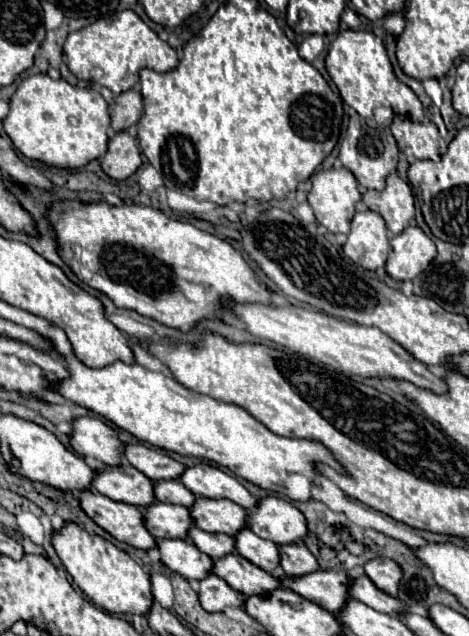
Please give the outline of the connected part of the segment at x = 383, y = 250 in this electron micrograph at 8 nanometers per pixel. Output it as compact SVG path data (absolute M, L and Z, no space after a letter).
M372 210L356 214L342 250L354 264L366 270L382 268L390 250L384 218Z

